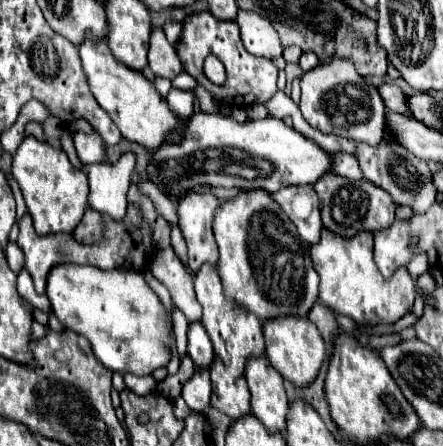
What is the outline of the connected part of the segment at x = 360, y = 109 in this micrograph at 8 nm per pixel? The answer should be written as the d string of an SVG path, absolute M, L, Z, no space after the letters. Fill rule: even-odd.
M336 60L328 66L320 64L316 70L310 70L302 76L302 100L300 110L304 120L318 128L324 134L336 134L344 138L352 138L356 142L376 144L382 140L384 134L384 102L378 90L368 84L366 78L356 74L352 62Z

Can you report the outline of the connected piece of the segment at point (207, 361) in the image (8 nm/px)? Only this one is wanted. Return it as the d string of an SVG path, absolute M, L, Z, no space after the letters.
M192 322L188 328L188 356L196 368L208 368L214 360L214 348L202 322Z

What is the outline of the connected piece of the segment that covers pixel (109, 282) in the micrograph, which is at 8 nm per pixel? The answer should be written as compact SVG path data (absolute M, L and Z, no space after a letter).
M58 264L48 274L46 294L52 302L52 310L62 322L64 330L74 330L84 336L96 358L114 372L134 372L136 376L148 376L156 368L166 366L170 360L170 316L160 302L160 298L150 290L140 272L130 270L102 270L96 266L76 266L76 264Z

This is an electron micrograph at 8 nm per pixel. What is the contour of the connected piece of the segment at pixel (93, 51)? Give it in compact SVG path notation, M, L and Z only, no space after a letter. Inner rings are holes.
M86 38L82 44L78 44L78 52L90 92L94 94L98 104L110 114L126 140L156 150L156 146L160 146L160 142L164 142L168 134L176 134L176 126L180 126L182 120L174 118L166 98L160 96L152 82L146 80L138 70L132 70L126 64L118 62L110 52L106 40L92 42L92 38Z

